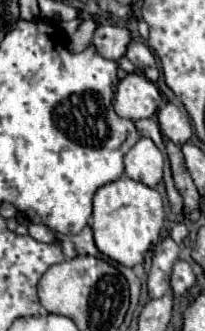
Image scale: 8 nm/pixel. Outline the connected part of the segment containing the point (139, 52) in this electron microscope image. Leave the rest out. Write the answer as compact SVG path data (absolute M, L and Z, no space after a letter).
M130 41L128 49L126 49L126 57L136 65L136 67L154 67L154 55L150 53L148 45L138 43L138 41Z

